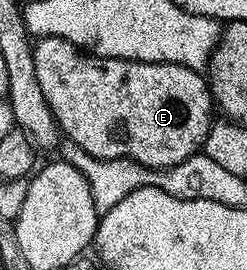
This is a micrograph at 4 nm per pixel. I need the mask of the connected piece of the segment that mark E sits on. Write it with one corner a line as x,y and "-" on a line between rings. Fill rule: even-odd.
41,36
35,41
32,49
34,54
34,74
38,74
38,82
42,86
42,94
46,94
46,102
56,119
61,133
74,143
86,154
90,154
95,160
133,160
147,168
173,168
178,162
186,162
186,158
197,155
203,149
208,131
214,123
214,101
212,90
208,81
195,68
187,68
185,64
155,64
154,62
142,62
141,60
115,60
105,56
94,56
70,42
53,36

